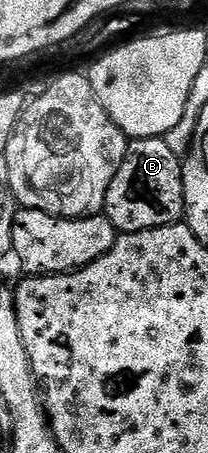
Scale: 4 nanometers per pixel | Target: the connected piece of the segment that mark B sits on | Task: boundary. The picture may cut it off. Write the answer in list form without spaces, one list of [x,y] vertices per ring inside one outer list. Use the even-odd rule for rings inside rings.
[[[164,138],[133,140],[123,166],[107,190],[103,215],[116,226],[118,233],[142,232],[185,220],[183,160],[172,152]]]

